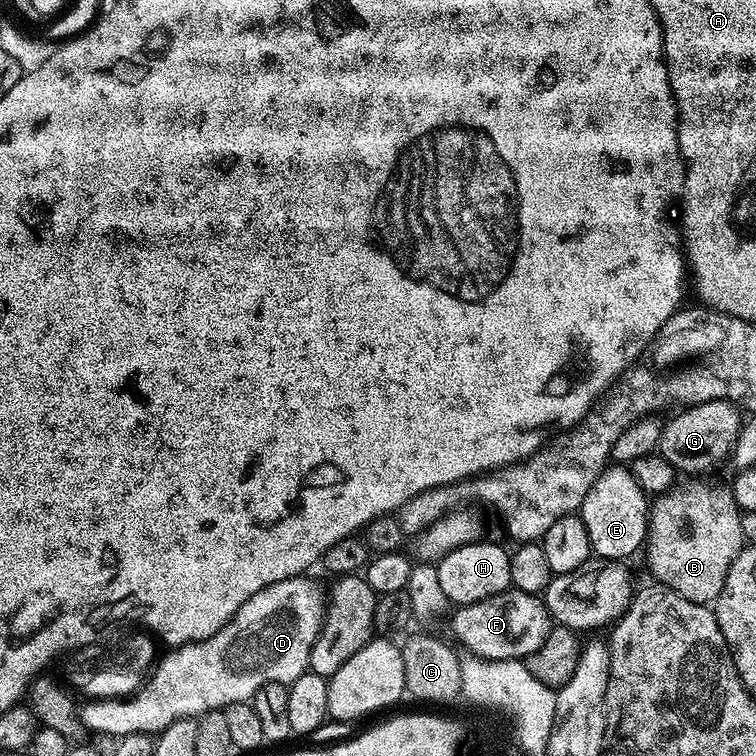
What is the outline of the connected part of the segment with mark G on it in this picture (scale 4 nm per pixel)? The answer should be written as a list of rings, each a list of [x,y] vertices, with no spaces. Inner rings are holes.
[[[711,400],[695,404],[695,406],[677,411],[674,418],[661,427],[658,452],[664,460],[670,462],[673,469],[684,474],[700,474],[712,469],[723,459],[726,460],[732,453],[733,446],[740,436],[740,429],[743,428],[743,417],[741,409],[728,400]]]

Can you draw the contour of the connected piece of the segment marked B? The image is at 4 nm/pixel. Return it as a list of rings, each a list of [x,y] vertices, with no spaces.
[[[684,488],[681,492],[676,491],[669,490],[664,495],[655,497],[651,505],[646,541],[648,564],[663,587],[682,594],[682,598],[690,598],[690,602],[711,605],[718,594],[722,594],[722,586],[726,586],[726,574],[730,574],[734,558],[738,558],[746,546],[740,521],[742,514],[732,503],[731,491],[719,492],[716,488]]]

